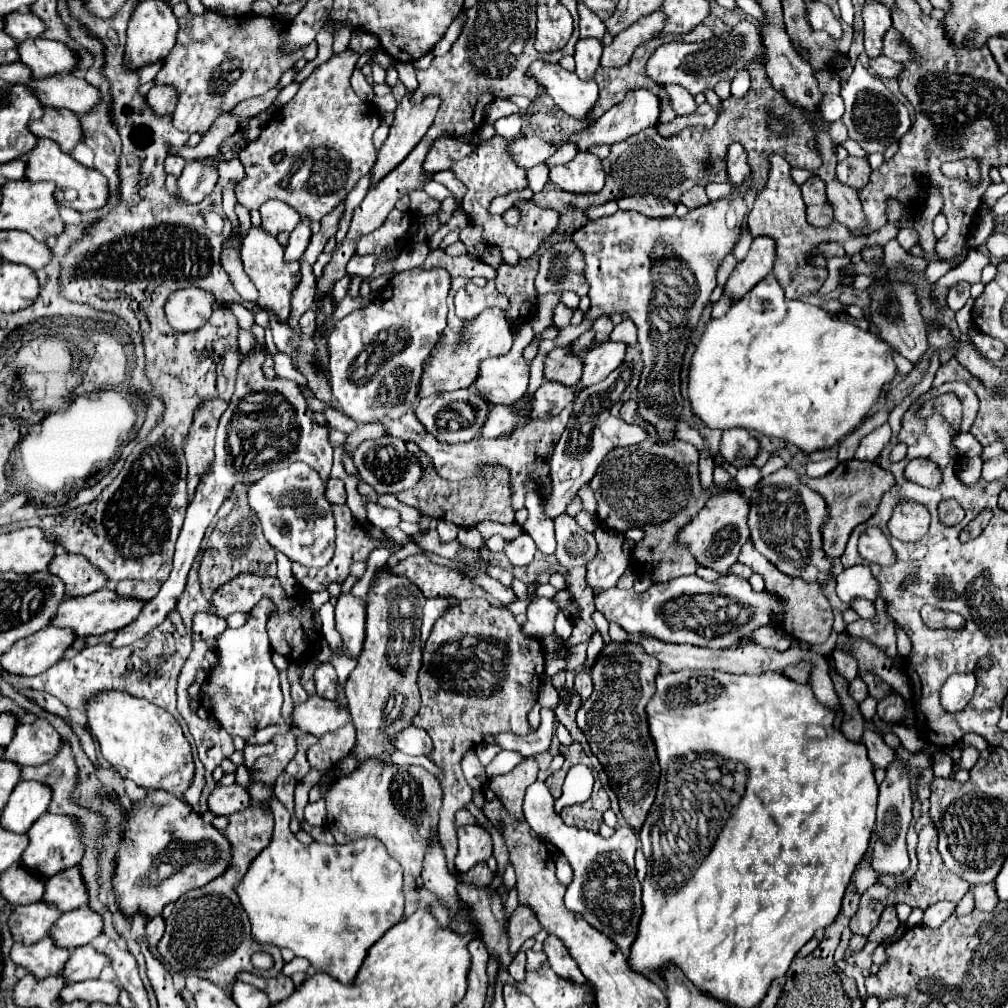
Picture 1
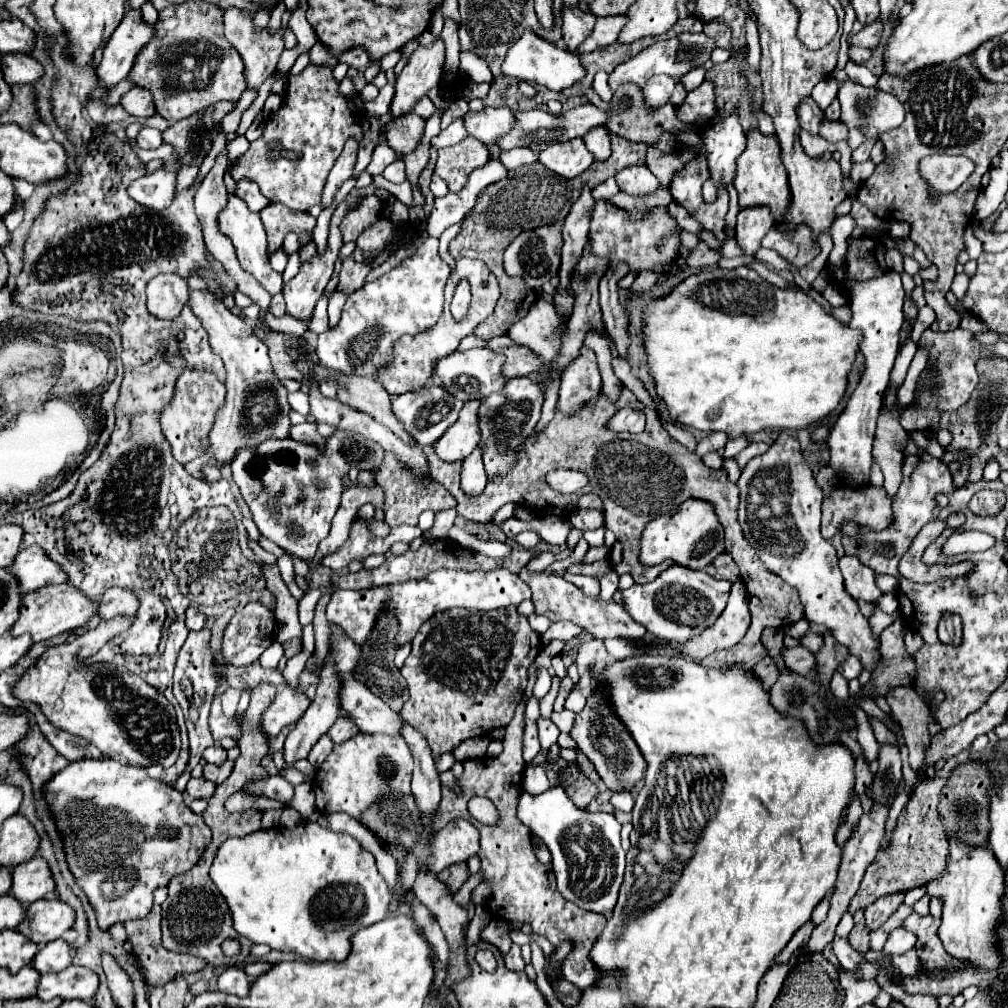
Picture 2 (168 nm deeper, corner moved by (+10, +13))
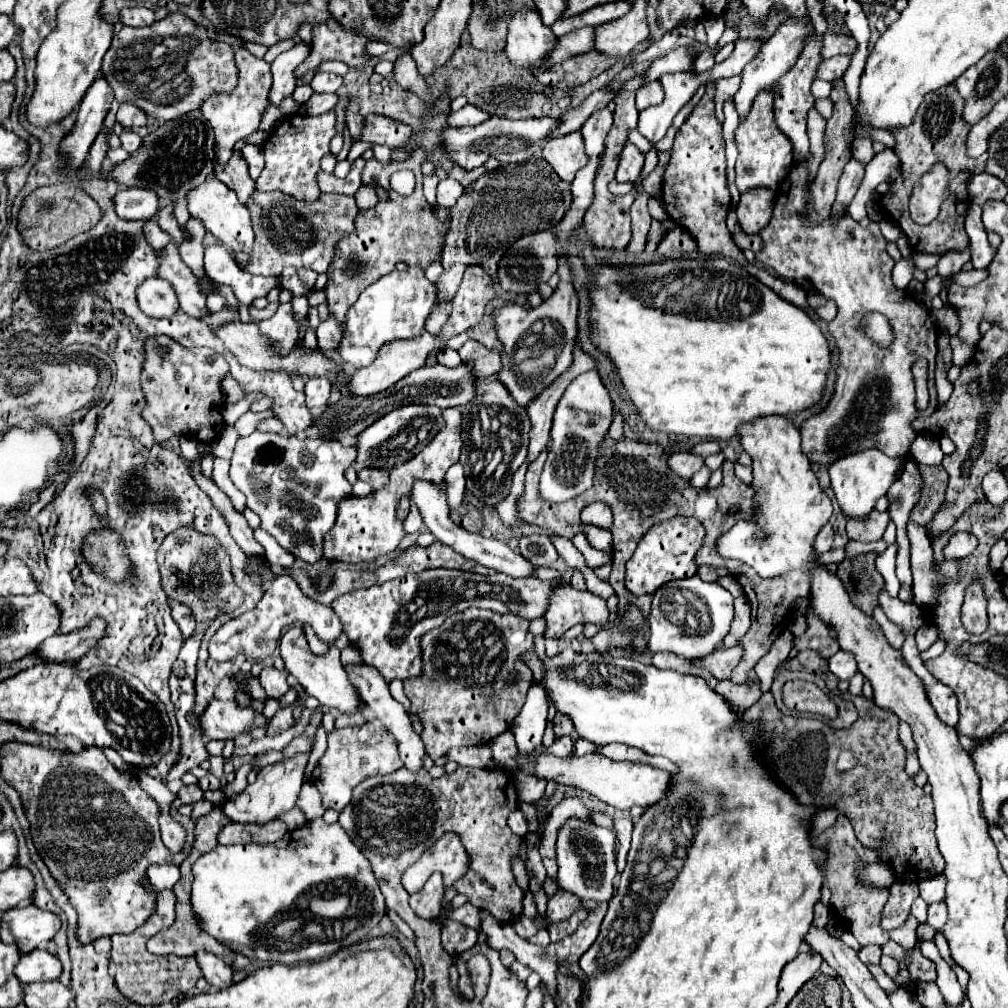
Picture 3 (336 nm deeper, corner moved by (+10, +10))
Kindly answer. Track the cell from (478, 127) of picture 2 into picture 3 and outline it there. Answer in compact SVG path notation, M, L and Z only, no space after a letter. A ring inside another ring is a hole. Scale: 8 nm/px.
M466 105L460 111L450 111L446 121L450 127L472 127L472 125L480 125L488 117L490 115L486 115L482 109L478 109L474 105Z

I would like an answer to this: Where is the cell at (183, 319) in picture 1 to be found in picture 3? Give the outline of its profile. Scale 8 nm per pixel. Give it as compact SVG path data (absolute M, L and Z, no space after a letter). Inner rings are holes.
M160 277L146 279L138 287L136 297L138 297L140 309L150 317L166 319L176 315L178 311L178 297L174 293L174 287L166 279L160 279Z

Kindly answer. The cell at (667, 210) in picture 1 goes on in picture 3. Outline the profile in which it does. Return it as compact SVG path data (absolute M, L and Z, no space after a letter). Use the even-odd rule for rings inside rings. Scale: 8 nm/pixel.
M628 141L620 153L620 165L616 171L616 181L636 183L644 169L644 155Z

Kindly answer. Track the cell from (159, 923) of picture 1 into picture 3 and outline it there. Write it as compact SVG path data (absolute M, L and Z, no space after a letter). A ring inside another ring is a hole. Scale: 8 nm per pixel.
M148 885L150 891L156 893L156 911L150 915L150 919L138 927L134 933L128 935L112 935L112 951L110 959L116 965L116 985L130 1001L146 1007L146 1005L160 1005L164 1001L174 999L178 993L186 993L190 987L196 985L196 981L202 977L202 969L198 969L198 961L192 957L164 957L164 955L152 955L146 949L146 941L164 927L172 925L174 921L174 893L170 889L156 891L152 885Z

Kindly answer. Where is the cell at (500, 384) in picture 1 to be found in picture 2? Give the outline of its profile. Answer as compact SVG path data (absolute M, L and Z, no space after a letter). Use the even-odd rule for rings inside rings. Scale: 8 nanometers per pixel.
M472 348L466 352L452 352L450 356L442 358L436 362L434 372L432 372L432 380L428 382L434 384L438 380L438 384L442 388L446 388L454 398L468 402L468 400L480 400L486 398L492 392L500 392L506 378L502 378L502 362L504 358L500 354L494 354L488 348Z

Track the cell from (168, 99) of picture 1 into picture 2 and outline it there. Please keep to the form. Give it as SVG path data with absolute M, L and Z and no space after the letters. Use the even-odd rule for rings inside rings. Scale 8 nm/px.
M132 88L128 94L122 96L120 104L128 114L134 114L136 118L150 118L156 114L152 94L146 94L146 90Z

